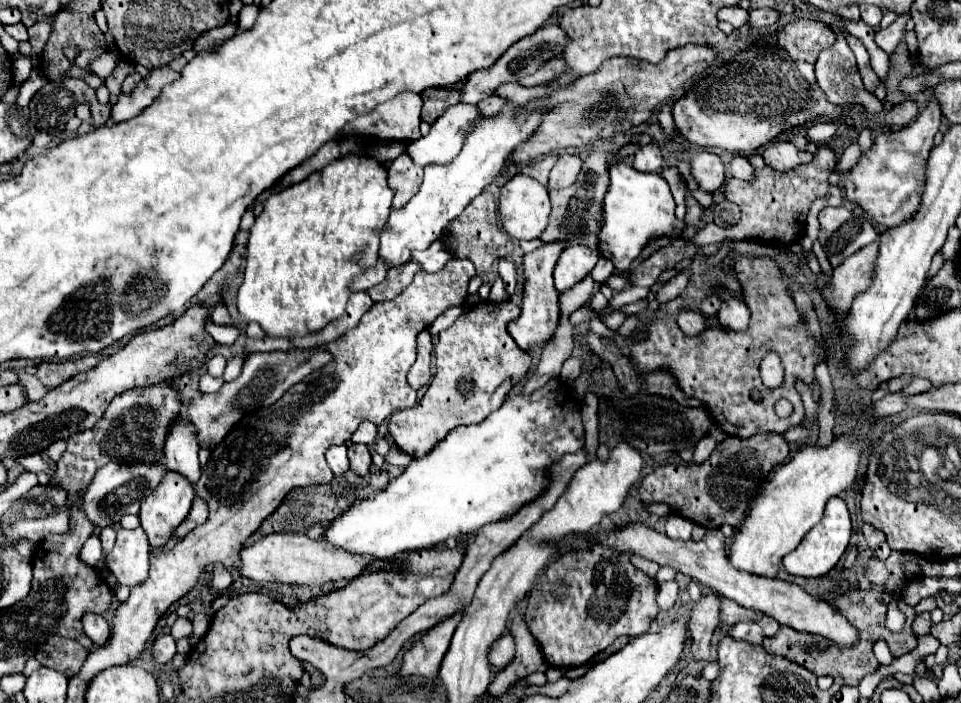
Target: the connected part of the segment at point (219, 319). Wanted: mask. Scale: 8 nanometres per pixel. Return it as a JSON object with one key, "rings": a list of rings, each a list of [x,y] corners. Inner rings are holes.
{"rings":[[[219,302],[219,304],[213,308],[211,320],[213,320],[215,324],[223,324],[223,326],[231,326],[231,324],[233,324],[233,318],[229,316],[229,312],[227,312],[227,308],[225,308],[223,302]]]}

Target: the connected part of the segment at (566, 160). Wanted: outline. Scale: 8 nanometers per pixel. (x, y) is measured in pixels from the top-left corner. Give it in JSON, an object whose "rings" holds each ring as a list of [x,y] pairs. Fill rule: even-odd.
{"rings":[[[563,154],[559,158],[559,162],[553,166],[551,170],[551,176],[549,176],[549,184],[547,188],[549,190],[555,190],[555,188],[569,188],[571,184],[575,184],[577,180],[577,174],[581,172],[581,166],[583,166],[583,160],[577,156],[577,154]]]}

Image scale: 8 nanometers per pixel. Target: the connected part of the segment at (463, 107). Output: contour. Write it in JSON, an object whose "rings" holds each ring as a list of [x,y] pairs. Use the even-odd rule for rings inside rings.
{"rings":[[[459,102],[447,108],[445,114],[435,120],[427,136],[409,144],[407,154],[419,166],[451,162],[463,146],[463,136],[467,136],[467,128],[471,128],[471,124],[475,124],[479,116],[483,114],[473,104]]]}

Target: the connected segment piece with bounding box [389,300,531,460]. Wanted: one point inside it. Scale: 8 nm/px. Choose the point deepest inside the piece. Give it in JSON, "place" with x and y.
{"place":[478,362]}

